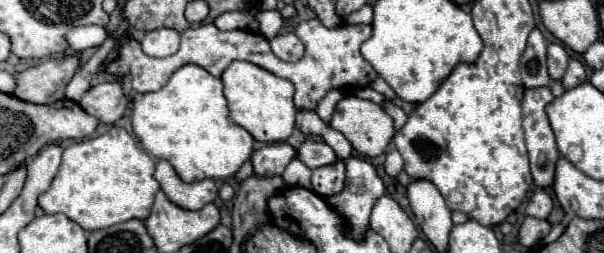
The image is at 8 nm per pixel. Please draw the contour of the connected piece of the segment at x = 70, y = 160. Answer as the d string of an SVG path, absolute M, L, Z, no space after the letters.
M109 128L105 134L75 142L65 148L63 160L51 188L39 196L39 206L45 214L65 214L85 232L109 228L113 224L137 218L145 220L159 182L153 178L155 162L139 148L135 138L125 128Z

